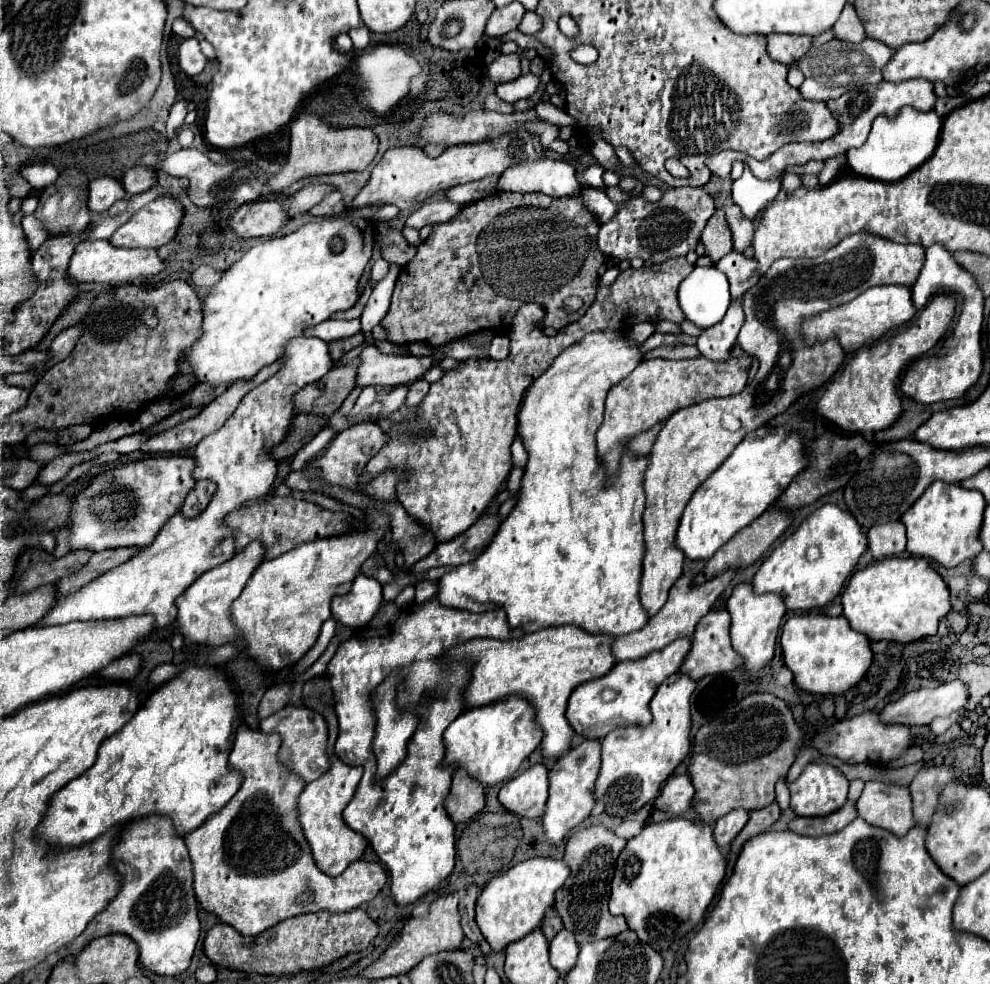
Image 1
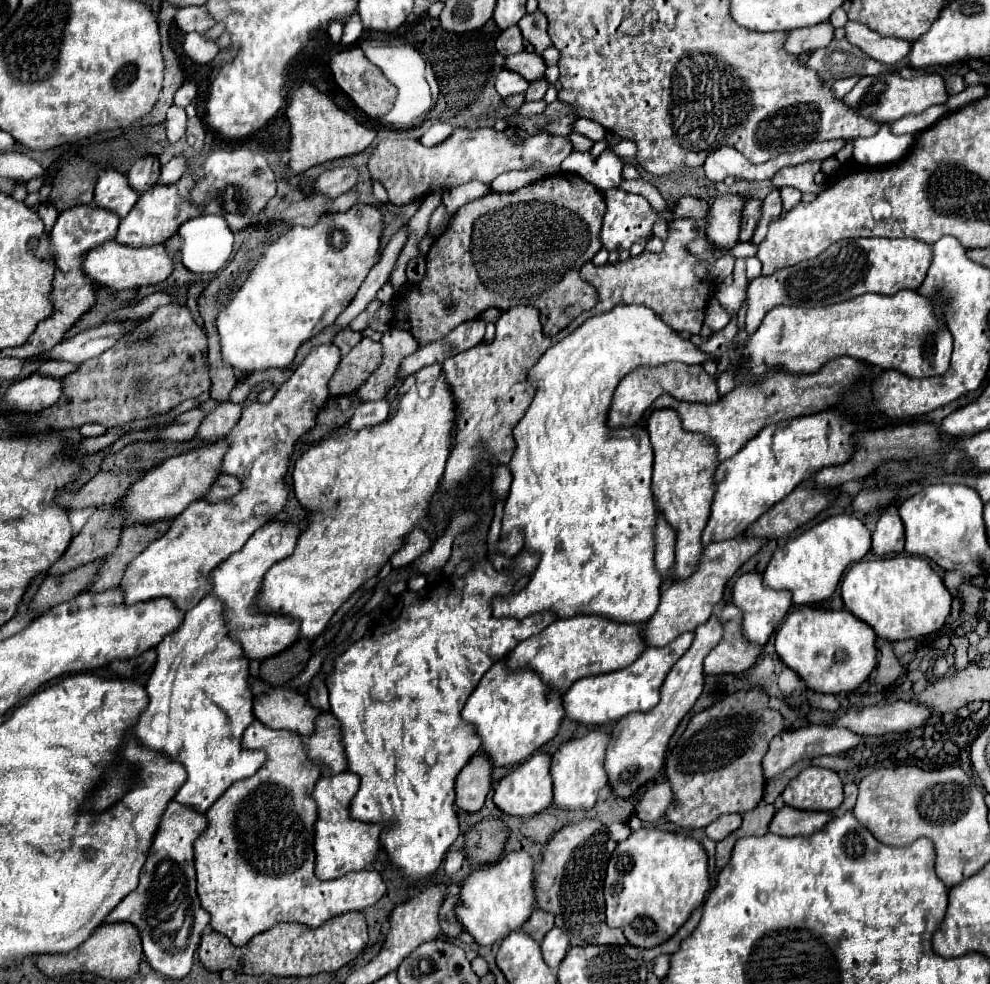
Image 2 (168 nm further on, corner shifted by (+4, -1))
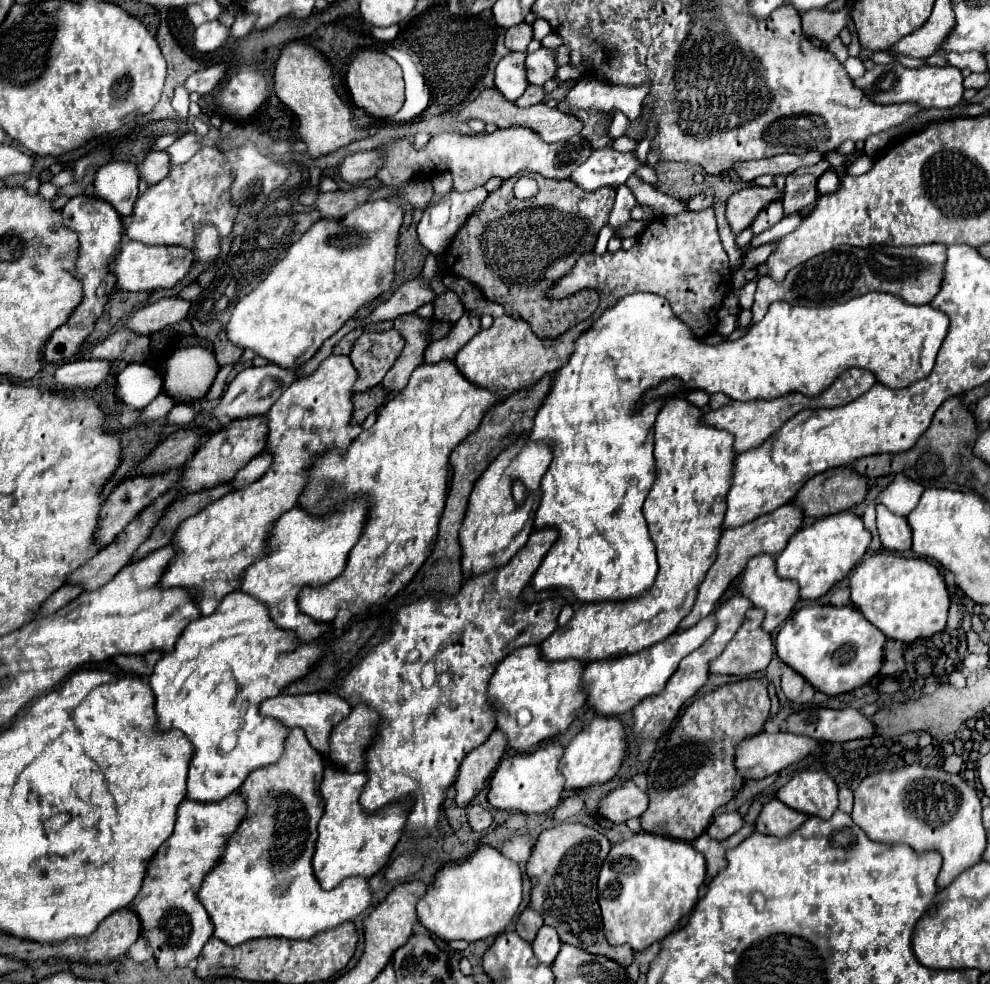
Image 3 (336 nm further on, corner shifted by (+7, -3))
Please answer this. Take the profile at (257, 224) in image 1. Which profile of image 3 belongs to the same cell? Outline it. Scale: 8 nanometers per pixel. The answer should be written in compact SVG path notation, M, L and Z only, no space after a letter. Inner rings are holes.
M370 188L320 192L314 202L314 208L320 212L320 218L344 218L352 208L364 204L370 192Z

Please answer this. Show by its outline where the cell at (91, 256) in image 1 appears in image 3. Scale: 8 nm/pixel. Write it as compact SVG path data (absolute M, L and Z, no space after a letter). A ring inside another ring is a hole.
M122 240L120 250L110 262L110 270L116 276L116 286L120 290L156 290L172 288L178 284L190 270L194 256L184 246L146 246L132 240Z

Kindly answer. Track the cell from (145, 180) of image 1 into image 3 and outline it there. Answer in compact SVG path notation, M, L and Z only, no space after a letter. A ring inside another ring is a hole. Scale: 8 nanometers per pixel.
M150 152L146 156L146 160L140 166L140 178L146 180L146 184L156 184L160 180L164 180L170 172L170 158L166 152Z

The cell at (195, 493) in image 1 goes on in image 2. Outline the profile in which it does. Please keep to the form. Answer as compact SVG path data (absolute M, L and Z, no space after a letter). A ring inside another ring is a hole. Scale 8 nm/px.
M221 474L217 478L217 482L211 486L211 490L207 492L205 500L209 502L217 502L217 500L227 500L231 496L235 496L237 492L241 490L241 482L237 476L231 476L231 474Z

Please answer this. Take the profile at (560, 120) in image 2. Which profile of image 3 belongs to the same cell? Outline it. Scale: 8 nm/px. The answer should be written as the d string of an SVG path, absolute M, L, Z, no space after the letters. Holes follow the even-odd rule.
M582 78L566 94L564 102L574 110L598 110L598 112L620 110L628 116L628 120L634 120L642 110L642 100L646 98L649 89L650 84L638 87L604 86L596 82L596 78Z

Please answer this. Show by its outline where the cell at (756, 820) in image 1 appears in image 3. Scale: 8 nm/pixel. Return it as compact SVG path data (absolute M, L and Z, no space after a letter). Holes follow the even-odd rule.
M744 822L742 830L738 830L732 838L728 840L712 840L708 834L702 834L700 838L696 838L692 842L692 846L706 858L706 868L708 868L708 876L716 876L718 872L722 872L726 868L726 850L734 848L736 844L740 844L744 838L748 838L750 834L754 834L754 824Z

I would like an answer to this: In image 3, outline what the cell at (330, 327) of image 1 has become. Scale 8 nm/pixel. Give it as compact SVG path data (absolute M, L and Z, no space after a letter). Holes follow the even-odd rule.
M428 254L422 274L416 280L402 284L386 302L378 304L374 312L364 320L364 326L394 320L404 314L412 314L422 304L432 302L436 294L428 288L428 280L434 278L436 274L438 274L438 260L434 254Z

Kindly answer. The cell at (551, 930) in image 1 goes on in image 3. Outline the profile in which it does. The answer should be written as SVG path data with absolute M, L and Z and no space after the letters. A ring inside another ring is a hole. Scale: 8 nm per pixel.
M528 906L528 908L520 914L520 918L518 918L516 932L518 932L520 938L524 938L526 942L532 942L542 924L544 924L544 922L542 922L542 916Z

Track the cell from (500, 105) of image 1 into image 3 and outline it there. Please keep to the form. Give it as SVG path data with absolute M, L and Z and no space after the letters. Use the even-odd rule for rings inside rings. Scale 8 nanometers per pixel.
M528 86L526 92L514 104L516 106L534 106L534 104L540 104L542 100L544 100L542 86Z

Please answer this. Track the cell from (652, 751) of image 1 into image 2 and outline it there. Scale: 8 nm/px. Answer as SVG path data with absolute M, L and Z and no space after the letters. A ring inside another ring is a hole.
M713 614L705 624L701 624L695 630L695 640L693 640L691 648L667 674L665 682L663 682L663 688L661 688L659 704L653 710L647 710L647 712L627 714L625 718L619 720L619 724L611 732L605 770L609 774L611 788L621 798L633 796L649 778L653 778L655 774L661 772L669 738L673 736L673 732L679 726L679 722L683 720L683 716L691 710L691 706L695 704L695 700L703 692L703 682L705 682L703 658L709 654L709 650L717 642L721 642L721 638L723 638L723 624L719 622L717 614Z

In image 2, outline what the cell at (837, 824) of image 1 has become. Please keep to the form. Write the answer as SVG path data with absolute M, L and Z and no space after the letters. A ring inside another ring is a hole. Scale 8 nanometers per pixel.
M783 806L771 818L769 832L777 836L809 836L833 818L831 812L805 812L797 808Z

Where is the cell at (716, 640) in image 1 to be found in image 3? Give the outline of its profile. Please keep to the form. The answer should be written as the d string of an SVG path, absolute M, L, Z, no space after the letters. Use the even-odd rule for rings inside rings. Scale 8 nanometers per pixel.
M750 608L744 616L744 624L738 628L736 636L726 644L724 652L716 658L716 660L710 660L710 672L712 674L730 674L730 676L748 676L748 674L754 674L754 672L760 672L768 666L768 662L772 660L772 638L768 632L764 632L760 628L760 622L764 620L764 612L758 610L758 608Z

